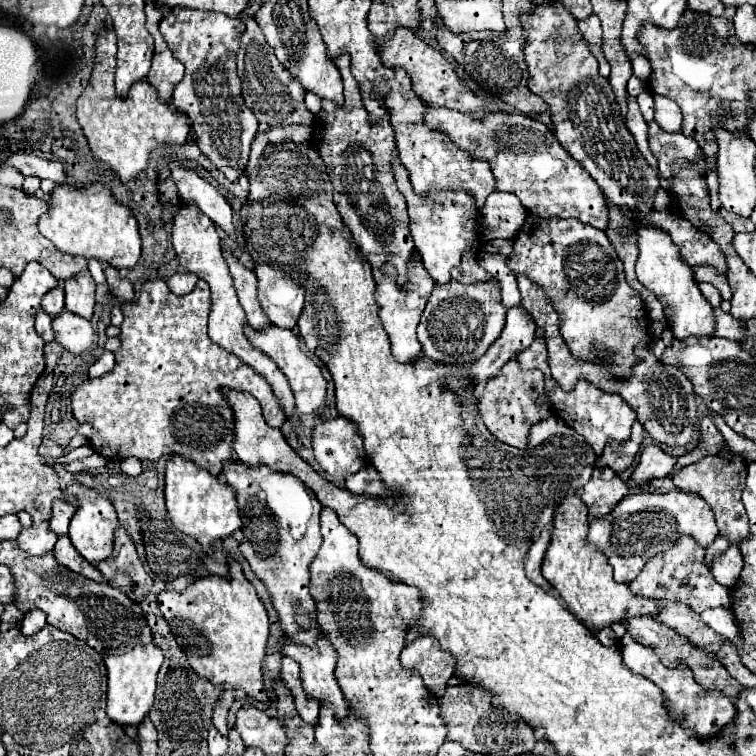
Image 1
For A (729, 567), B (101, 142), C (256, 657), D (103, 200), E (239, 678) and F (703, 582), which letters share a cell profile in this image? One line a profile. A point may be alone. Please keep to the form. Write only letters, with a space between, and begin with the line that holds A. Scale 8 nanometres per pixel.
A
B
C E
D
F

